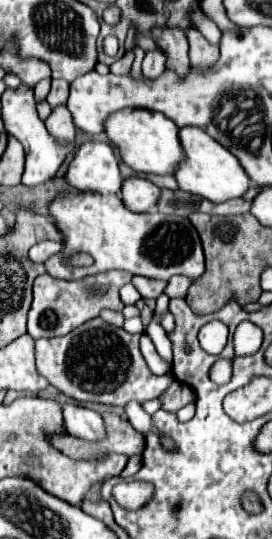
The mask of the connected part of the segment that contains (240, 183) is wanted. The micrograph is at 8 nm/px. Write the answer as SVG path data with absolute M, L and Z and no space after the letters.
M182 127L180 139L182 139L182 147L184 147L188 159L180 167L178 175L174 175L174 177L176 177L182 191L200 195L212 203L224 203L230 199L238 199L248 191L250 177L244 171L244 167L240 165L240 161L224 145L220 145L216 139L212 139L204 129Z

